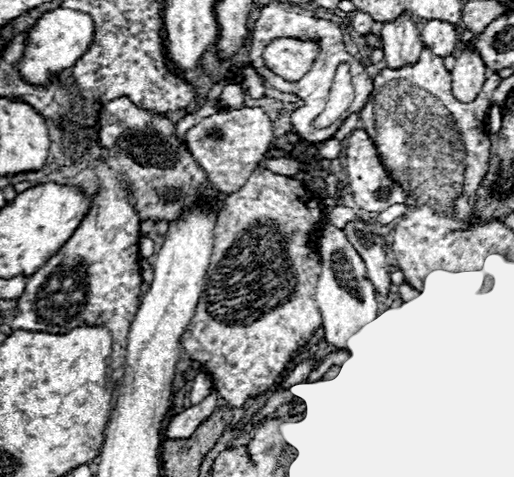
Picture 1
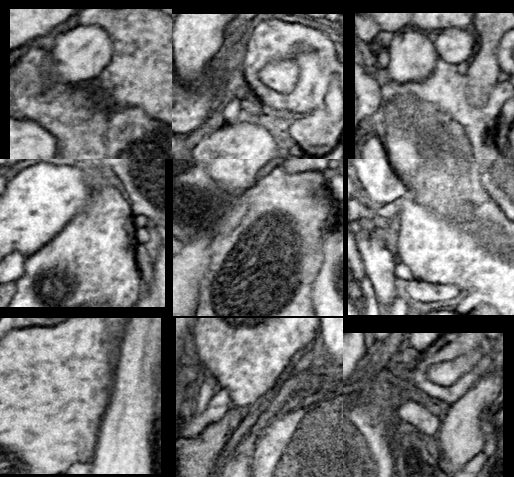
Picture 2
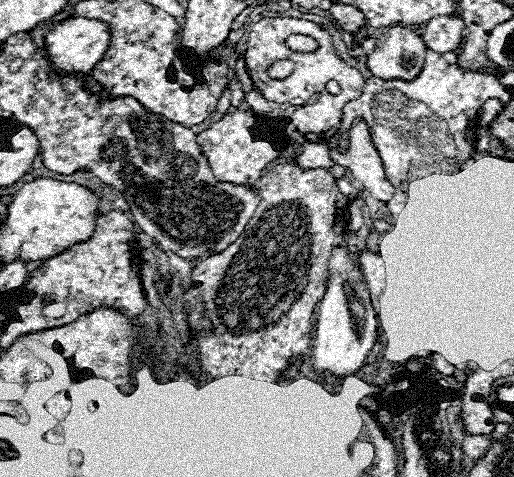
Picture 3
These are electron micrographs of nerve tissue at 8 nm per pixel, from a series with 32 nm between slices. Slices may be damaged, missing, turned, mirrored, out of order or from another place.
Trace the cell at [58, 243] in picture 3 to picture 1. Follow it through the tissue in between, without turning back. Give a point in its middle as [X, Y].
[37, 225]

